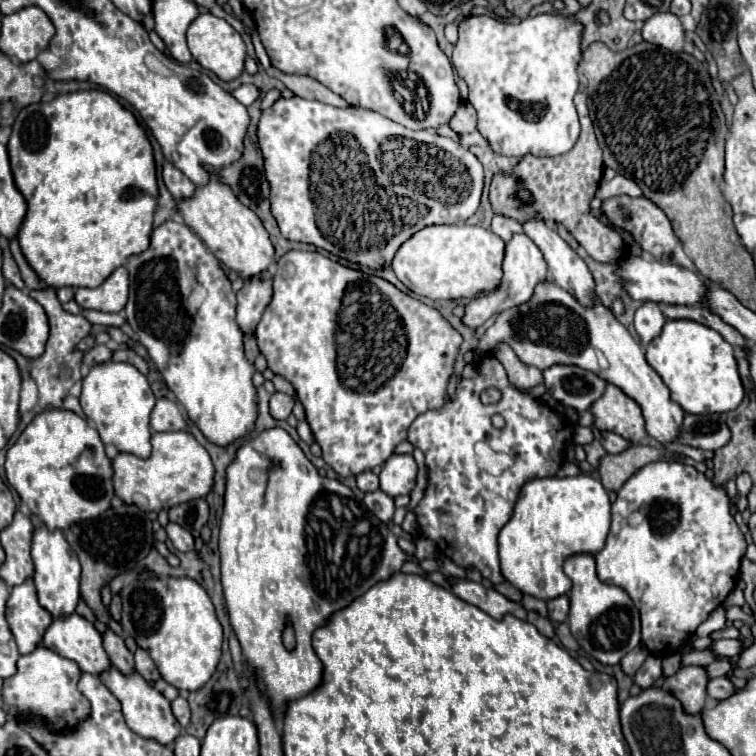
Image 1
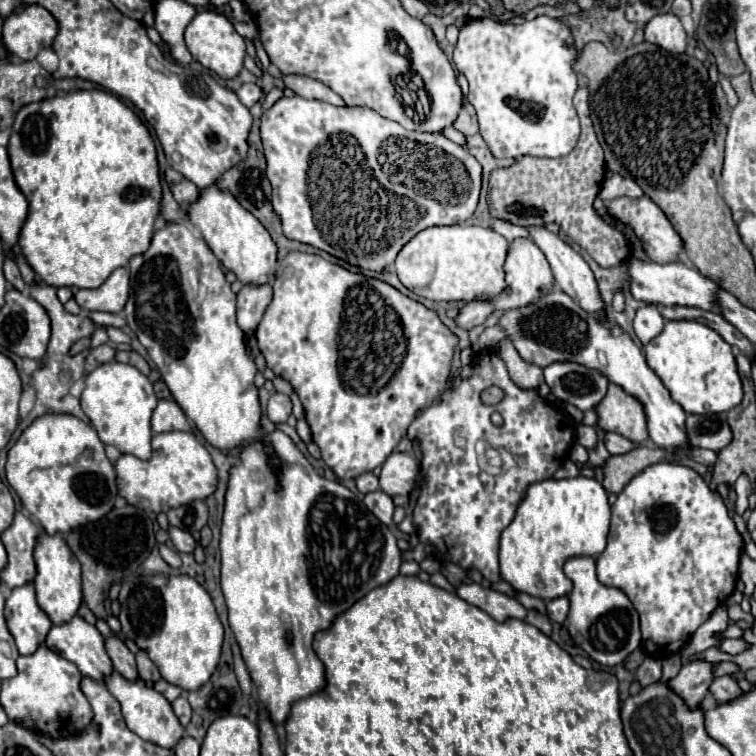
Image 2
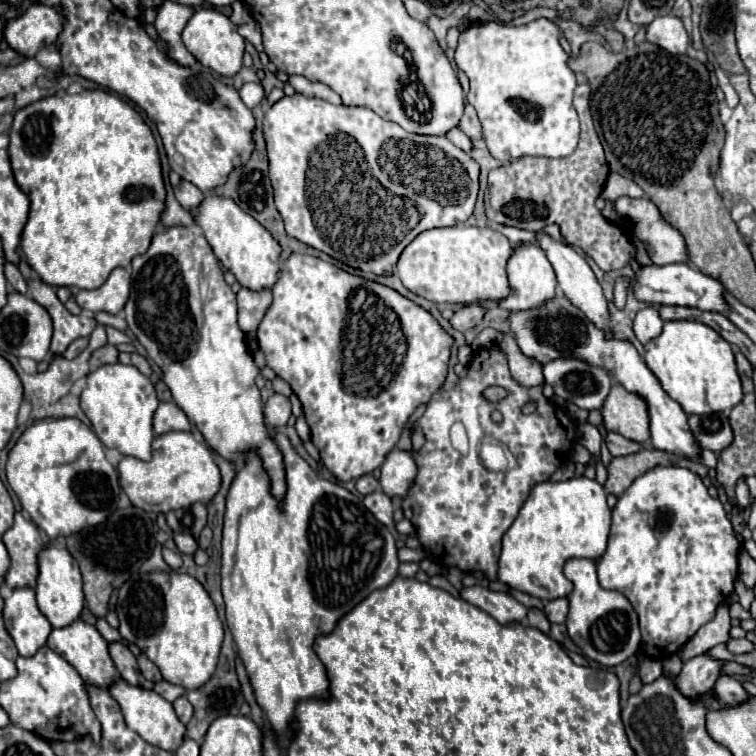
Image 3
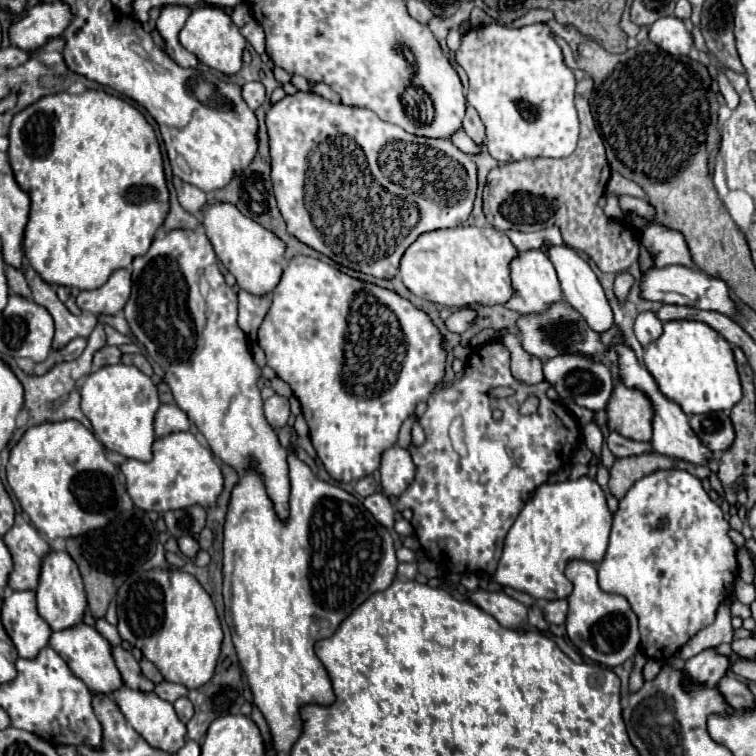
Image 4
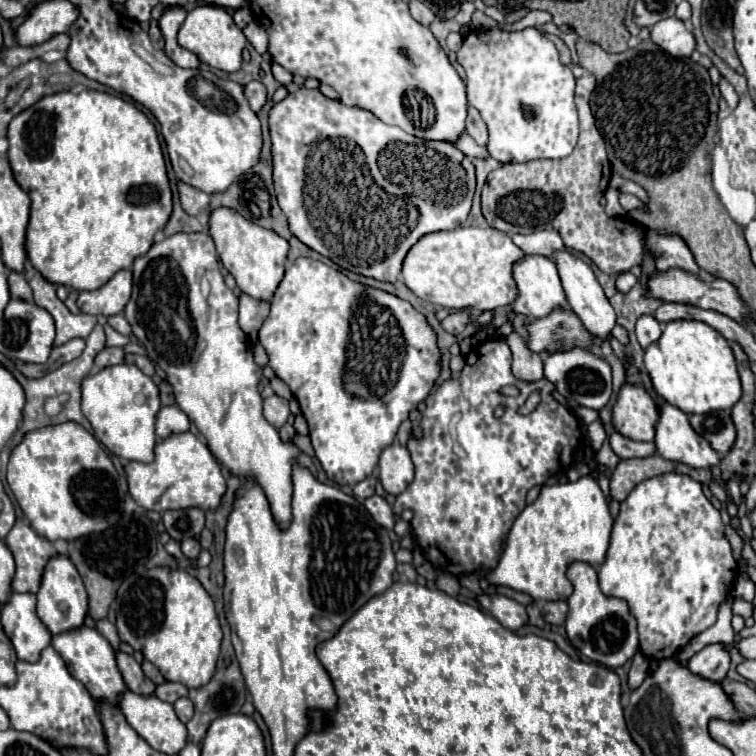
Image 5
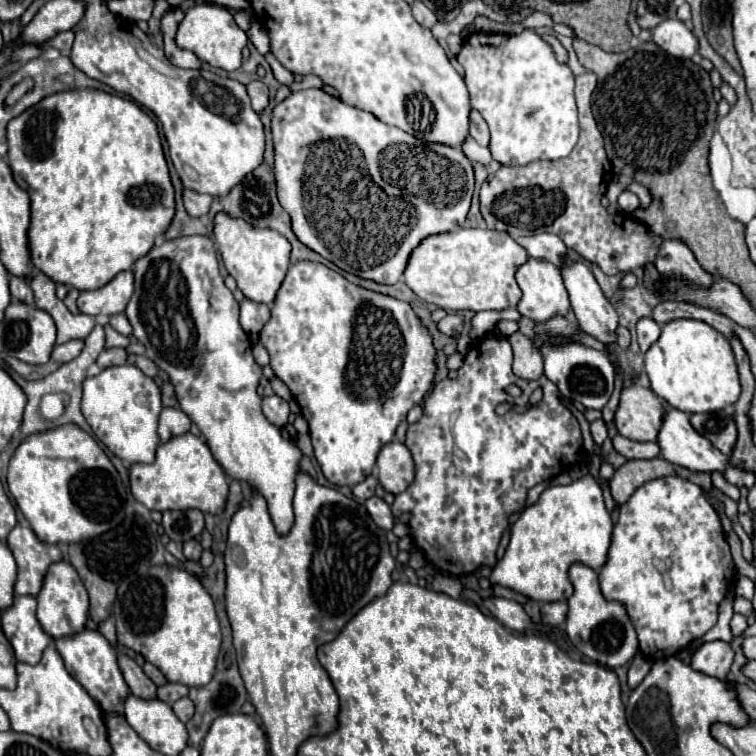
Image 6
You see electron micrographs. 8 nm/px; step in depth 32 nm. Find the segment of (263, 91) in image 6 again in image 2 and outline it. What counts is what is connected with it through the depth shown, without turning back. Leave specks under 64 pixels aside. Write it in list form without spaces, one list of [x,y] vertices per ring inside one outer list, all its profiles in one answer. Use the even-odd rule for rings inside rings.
[[[242,84],[238,90],[236,90],[236,96],[238,100],[244,104],[244,106],[252,106],[254,102],[258,102],[262,98],[262,88],[258,88],[256,84]]]

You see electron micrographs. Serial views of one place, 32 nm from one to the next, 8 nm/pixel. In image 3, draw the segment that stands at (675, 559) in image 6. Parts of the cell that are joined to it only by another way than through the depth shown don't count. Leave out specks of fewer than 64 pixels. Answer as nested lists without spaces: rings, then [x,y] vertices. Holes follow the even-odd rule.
[[[656,466],[638,476],[612,508],[608,548],[596,562],[598,582],[608,590],[622,592],[632,602],[640,618],[642,652],[664,660],[676,654],[700,626],[712,620],[716,608],[734,592],[740,548],[742,544],[722,502],[708,494],[698,474],[680,466]]]

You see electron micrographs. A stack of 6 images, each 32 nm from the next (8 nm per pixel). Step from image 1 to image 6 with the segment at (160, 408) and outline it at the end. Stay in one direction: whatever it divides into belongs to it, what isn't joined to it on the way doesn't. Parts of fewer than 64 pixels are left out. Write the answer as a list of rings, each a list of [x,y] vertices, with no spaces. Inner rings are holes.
[[[162,408],[158,420],[158,436],[168,442],[172,436],[186,434],[190,430],[190,418],[180,408]]]

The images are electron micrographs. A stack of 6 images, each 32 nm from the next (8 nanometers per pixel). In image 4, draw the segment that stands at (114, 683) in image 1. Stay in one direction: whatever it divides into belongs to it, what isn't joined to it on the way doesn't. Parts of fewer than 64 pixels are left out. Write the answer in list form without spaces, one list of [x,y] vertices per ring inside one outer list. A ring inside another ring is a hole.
[[[122,684],[118,690],[112,692],[114,700],[118,702],[128,726],[132,726],[150,746],[160,748],[164,752],[178,752],[184,742],[186,742],[186,726],[178,720],[174,706],[166,700],[160,700],[154,692],[140,692],[140,690],[132,690],[126,684]]]

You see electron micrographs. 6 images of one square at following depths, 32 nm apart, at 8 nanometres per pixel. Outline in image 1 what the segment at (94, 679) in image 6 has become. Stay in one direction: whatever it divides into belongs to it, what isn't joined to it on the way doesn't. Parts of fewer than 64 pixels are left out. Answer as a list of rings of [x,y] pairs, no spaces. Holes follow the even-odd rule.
[[[76,612],[54,618],[42,640],[46,648],[52,648],[60,656],[74,660],[82,672],[98,676],[110,668],[100,632]]]

